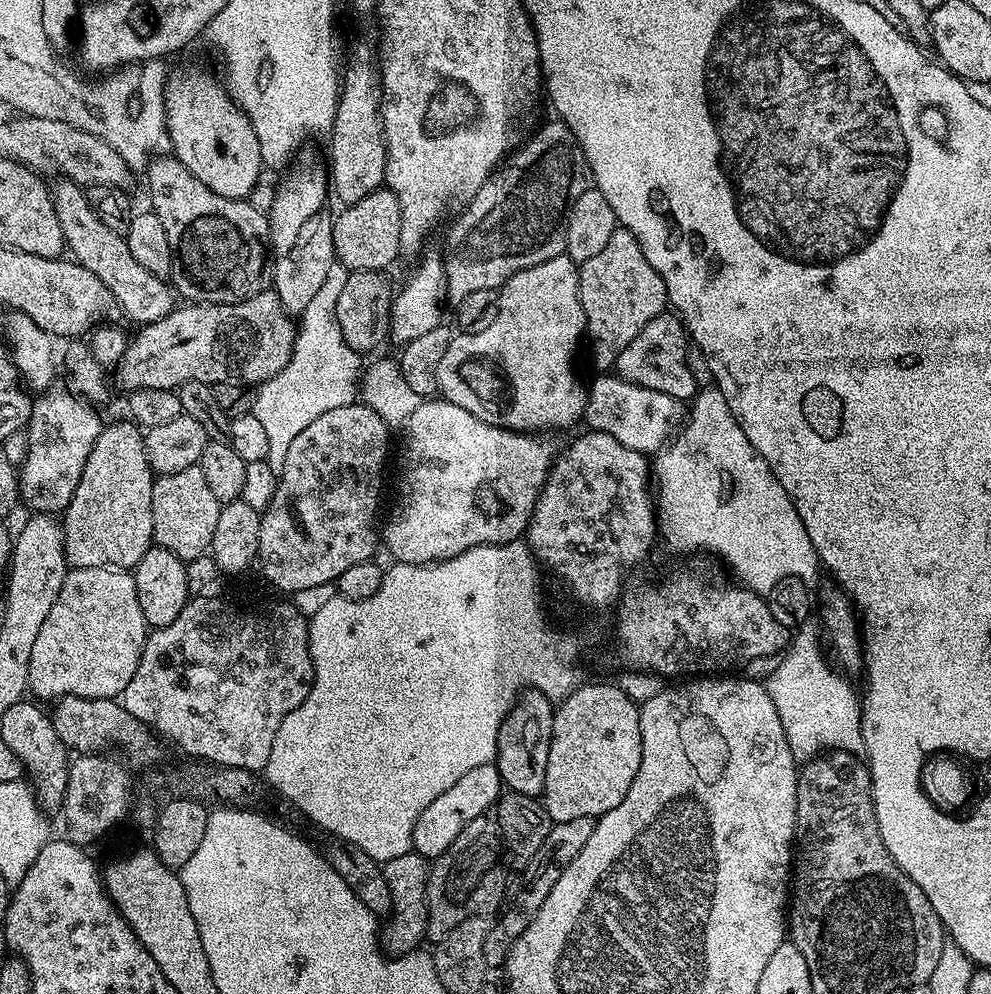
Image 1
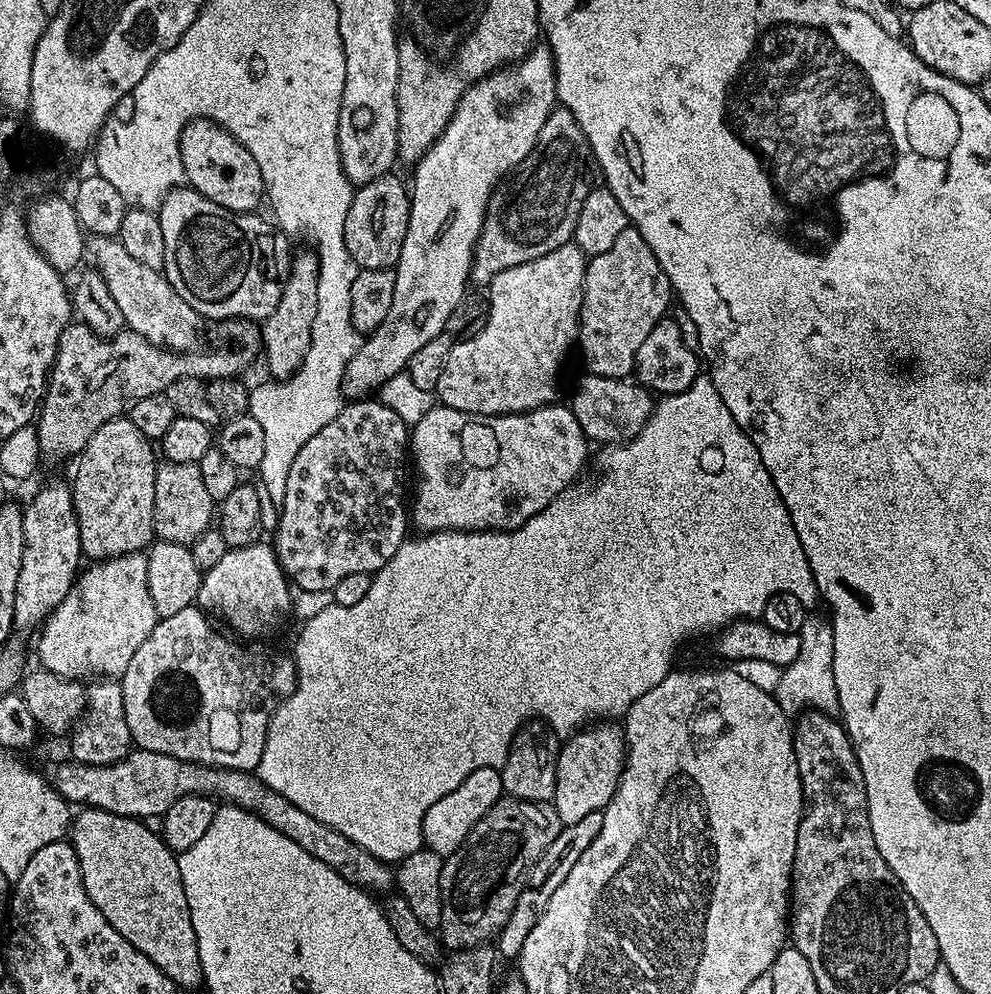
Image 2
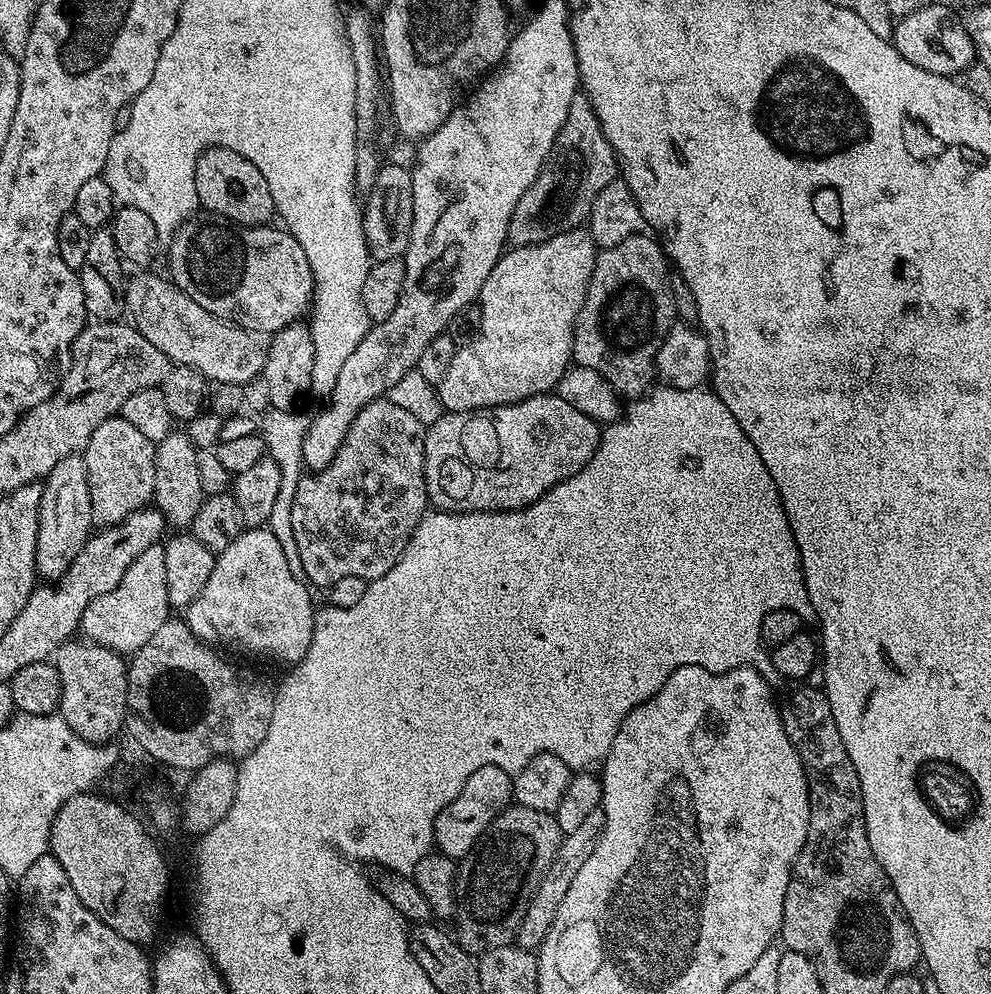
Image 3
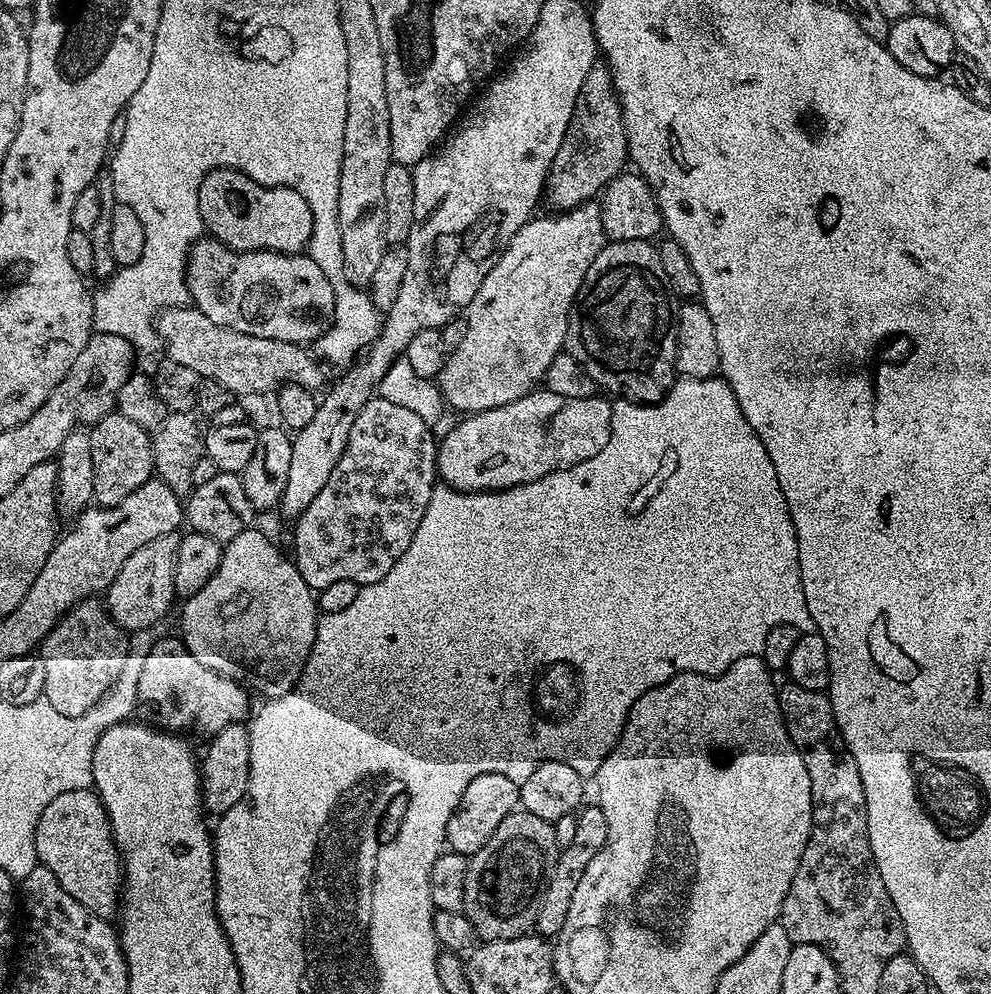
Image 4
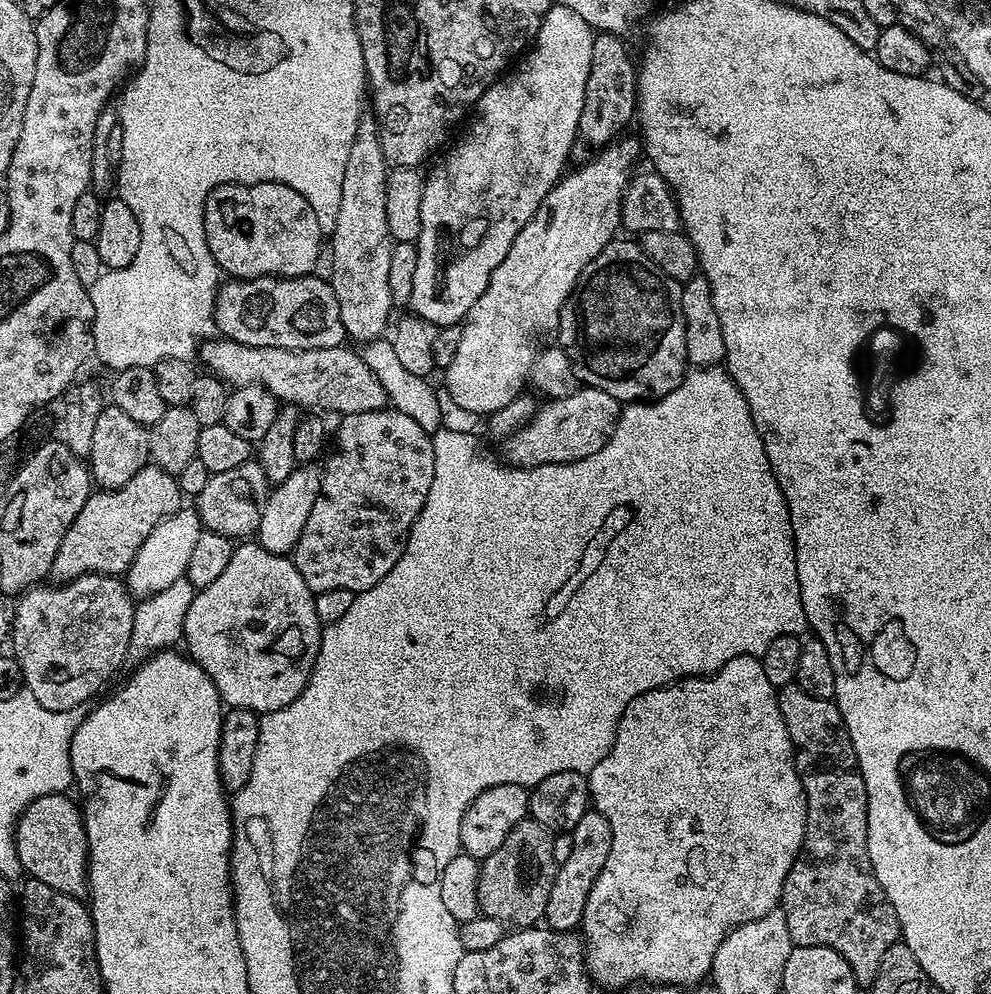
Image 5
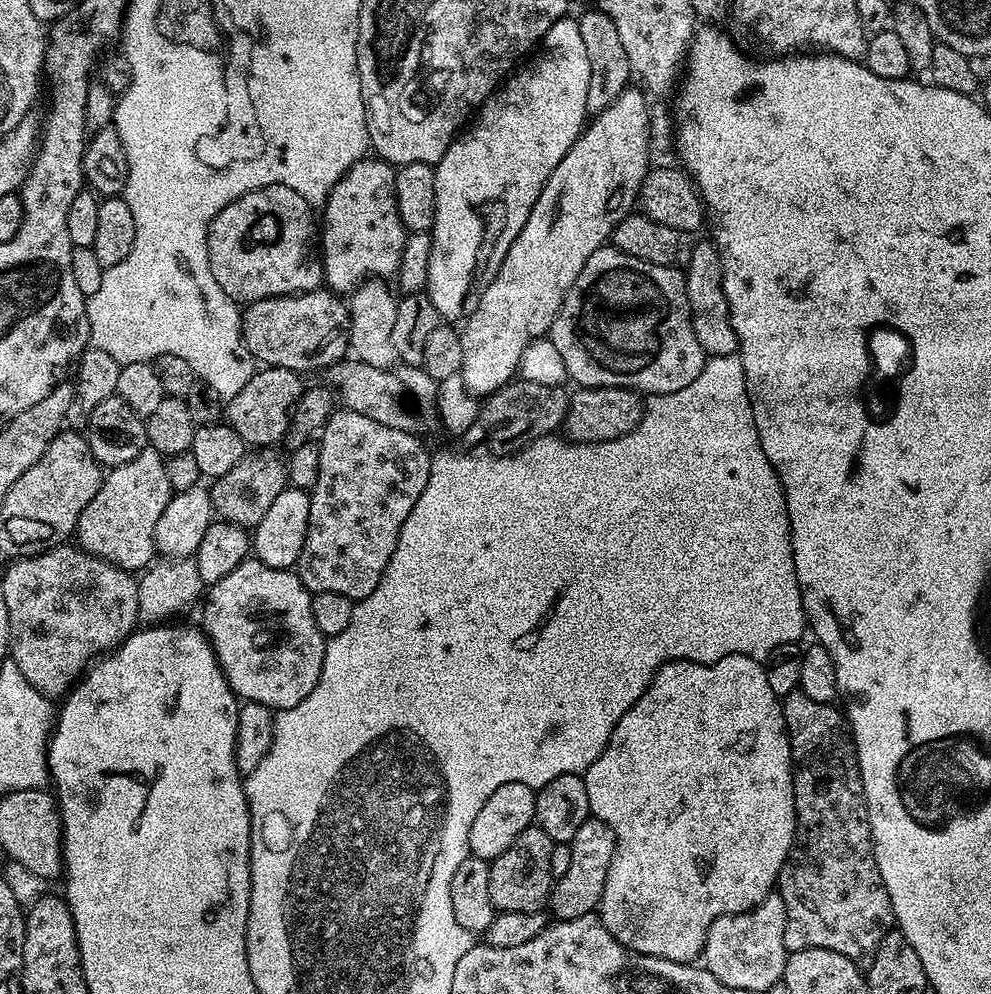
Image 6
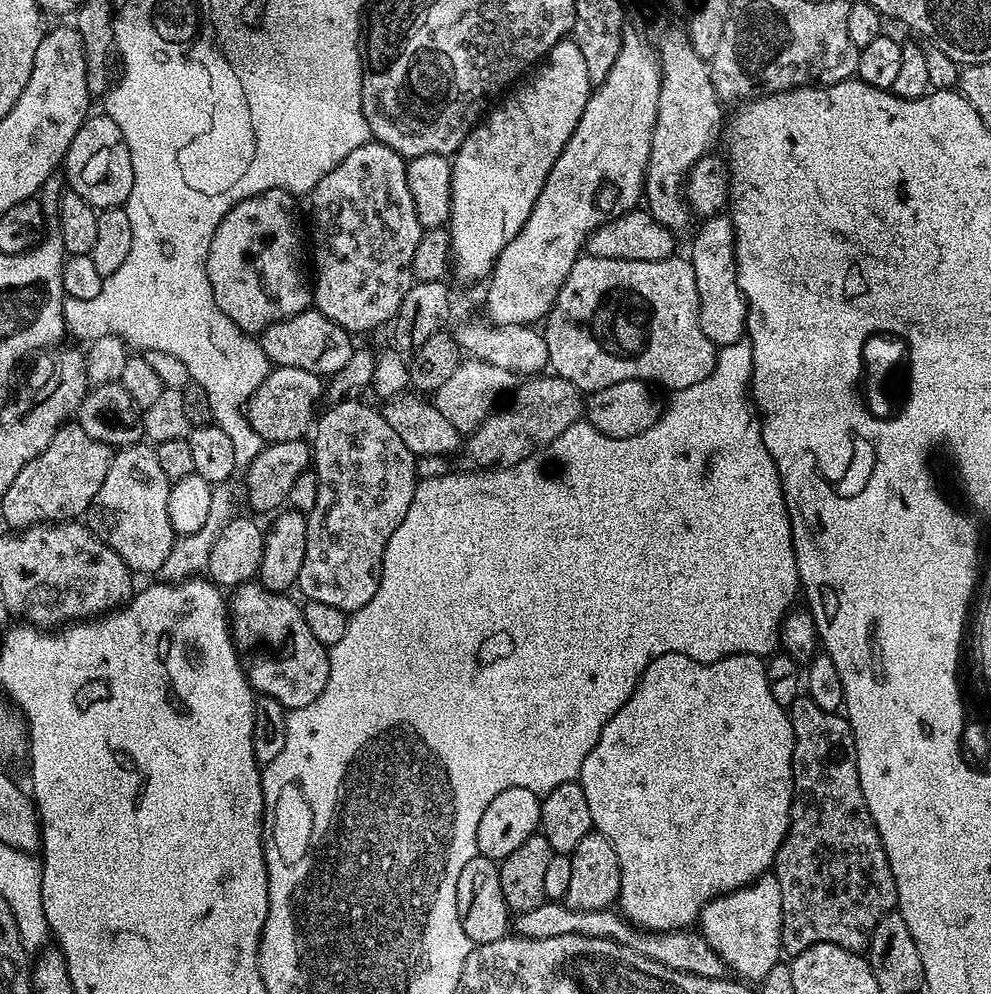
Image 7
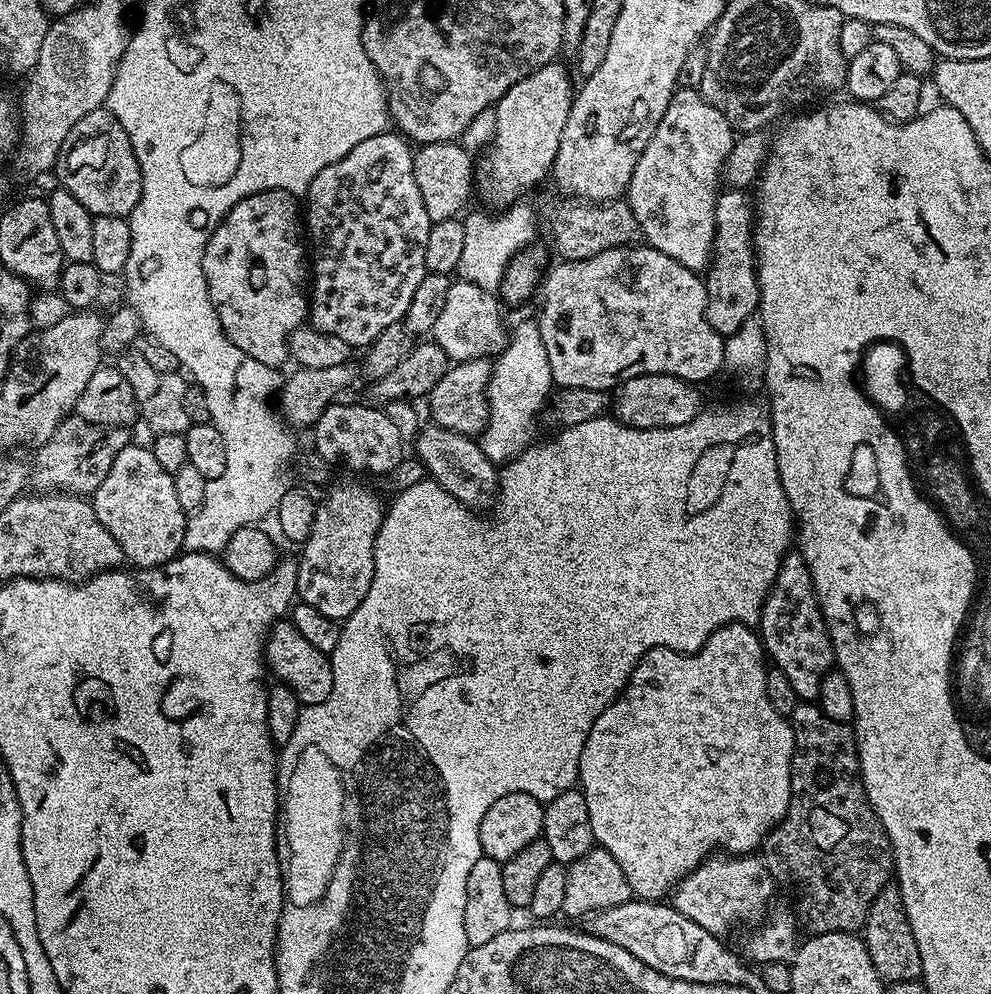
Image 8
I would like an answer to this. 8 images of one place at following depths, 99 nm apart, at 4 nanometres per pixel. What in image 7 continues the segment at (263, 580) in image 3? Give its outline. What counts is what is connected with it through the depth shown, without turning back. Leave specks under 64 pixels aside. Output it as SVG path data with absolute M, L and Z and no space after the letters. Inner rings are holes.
M259 582L242 584L230 596L230 631L236 651L240 653L240 665L248 679L253 692L261 696L278 698L280 705L286 710L310 706L326 690L326 682L330 674L328 648L306 626L303 607L291 600L291 595L272 592Z

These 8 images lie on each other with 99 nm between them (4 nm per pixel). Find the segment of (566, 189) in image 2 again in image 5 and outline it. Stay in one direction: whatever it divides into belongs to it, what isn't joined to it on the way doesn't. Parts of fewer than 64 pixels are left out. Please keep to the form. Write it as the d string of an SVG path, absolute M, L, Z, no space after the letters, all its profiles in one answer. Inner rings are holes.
M608 32L592 37L592 57L590 74L586 78L586 94L582 102L582 114L578 118L578 132L572 144L572 156L588 158L607 148L613 140L625 131L628 123L636 116L636 73L634 56L628 53L625 41ZM621 131L621 132L620 132Z

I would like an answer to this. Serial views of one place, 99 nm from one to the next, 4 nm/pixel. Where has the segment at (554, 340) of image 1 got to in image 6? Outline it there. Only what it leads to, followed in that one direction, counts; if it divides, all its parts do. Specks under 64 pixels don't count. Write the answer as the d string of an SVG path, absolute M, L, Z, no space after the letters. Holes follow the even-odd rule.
M635 87L625 88L621 96L610 102L610 106L595 113L566 158L554 166L554 174L550 174L542 194L538 194L538 202L534 202L534 210L530 210L530 218L526 218L526 226L522 226L518 238L514 238L498 274L486 286L474 311L469 312L463 321L459 378L464 383L465 392L477 398L487 398L517 375L526 346L551 333L554 318L570 286L574 286L574 278L582 274L586 258L590 258L594 250L605 247L611 241L614 229L637 207L640 187L648 173L650 161L649 101L645 93Z

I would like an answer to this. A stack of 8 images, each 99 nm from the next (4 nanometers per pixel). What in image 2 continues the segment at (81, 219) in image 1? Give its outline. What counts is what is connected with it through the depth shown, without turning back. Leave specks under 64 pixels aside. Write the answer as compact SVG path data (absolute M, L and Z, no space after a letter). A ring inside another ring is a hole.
M89 235L86 240L86 252L94 263L95 271L106 278L106 286L110 286L110 294L118 301L122 309L127 331L142 334L152 344L159 344L161 348L167 348L175 353L186 352L195 349L201 343L200 324L202 317L170 286L163 271L142 266L133 258L126 246L120 244L116 236L93 236Z

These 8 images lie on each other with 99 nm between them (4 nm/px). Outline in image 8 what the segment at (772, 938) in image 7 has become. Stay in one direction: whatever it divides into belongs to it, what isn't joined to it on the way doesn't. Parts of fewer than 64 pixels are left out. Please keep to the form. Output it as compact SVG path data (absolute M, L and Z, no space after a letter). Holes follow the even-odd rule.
M713 854L703 860L688 876L683 876L670 896L670 904L686 918L702 926L714 935L723 937L739 920L749 920L749 925L756 926L767 917L770 911L768 903L772 900L772 891L777 891L778 885L772 875L766 870L763 859L756 854Z

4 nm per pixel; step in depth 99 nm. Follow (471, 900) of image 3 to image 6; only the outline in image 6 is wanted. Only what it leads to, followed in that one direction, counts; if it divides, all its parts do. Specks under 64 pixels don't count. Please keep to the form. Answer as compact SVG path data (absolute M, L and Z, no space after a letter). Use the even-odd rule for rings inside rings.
M540 827L522 830L518 838L490 864L490 902L497 913L506 911L538 912L549 903L554 877L550 870L552 839Z

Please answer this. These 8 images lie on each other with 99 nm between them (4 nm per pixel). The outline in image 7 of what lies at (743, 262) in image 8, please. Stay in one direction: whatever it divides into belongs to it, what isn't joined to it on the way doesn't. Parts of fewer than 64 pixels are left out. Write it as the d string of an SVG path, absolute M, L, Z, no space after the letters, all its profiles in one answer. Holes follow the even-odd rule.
M731 215L709 216L701 219L699 224L700 229L692 240L692 253L690 253L694 266L694 286L698 286L698 322L702 326L702 334L706 334L706 338L710 338L710 342L715 344L717 349L721 349L745 339L748 304L744 301L744 295L736 277L736 239L732 229Z

